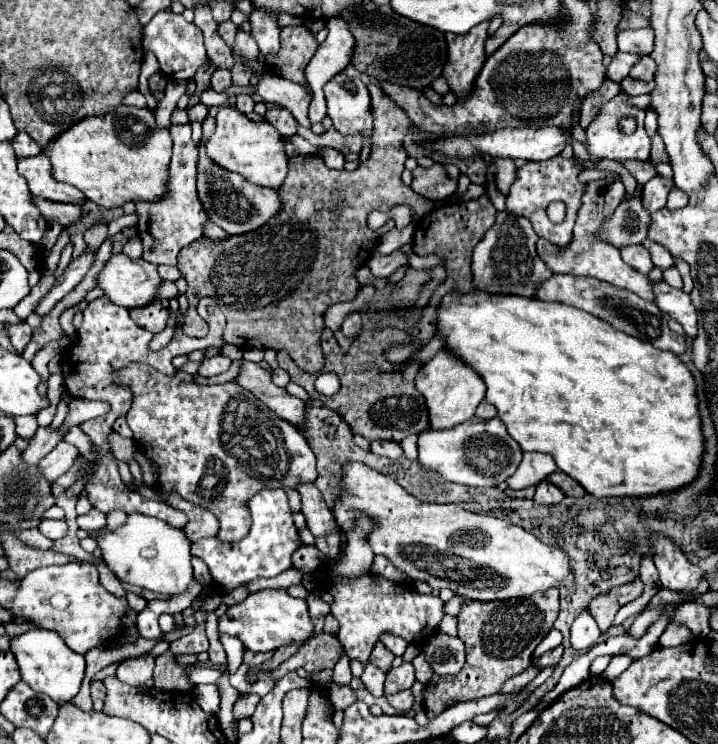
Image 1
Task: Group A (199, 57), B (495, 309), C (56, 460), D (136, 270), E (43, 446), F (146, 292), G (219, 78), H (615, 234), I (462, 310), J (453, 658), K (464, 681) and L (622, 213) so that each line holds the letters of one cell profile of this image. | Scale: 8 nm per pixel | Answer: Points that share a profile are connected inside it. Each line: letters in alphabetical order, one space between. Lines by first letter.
A
B I
C
D F
E
G
H L
J
K

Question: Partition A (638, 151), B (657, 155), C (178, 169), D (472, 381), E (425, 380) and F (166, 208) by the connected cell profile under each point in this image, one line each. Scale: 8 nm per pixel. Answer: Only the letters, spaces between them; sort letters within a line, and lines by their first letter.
A
B
C F
D E

